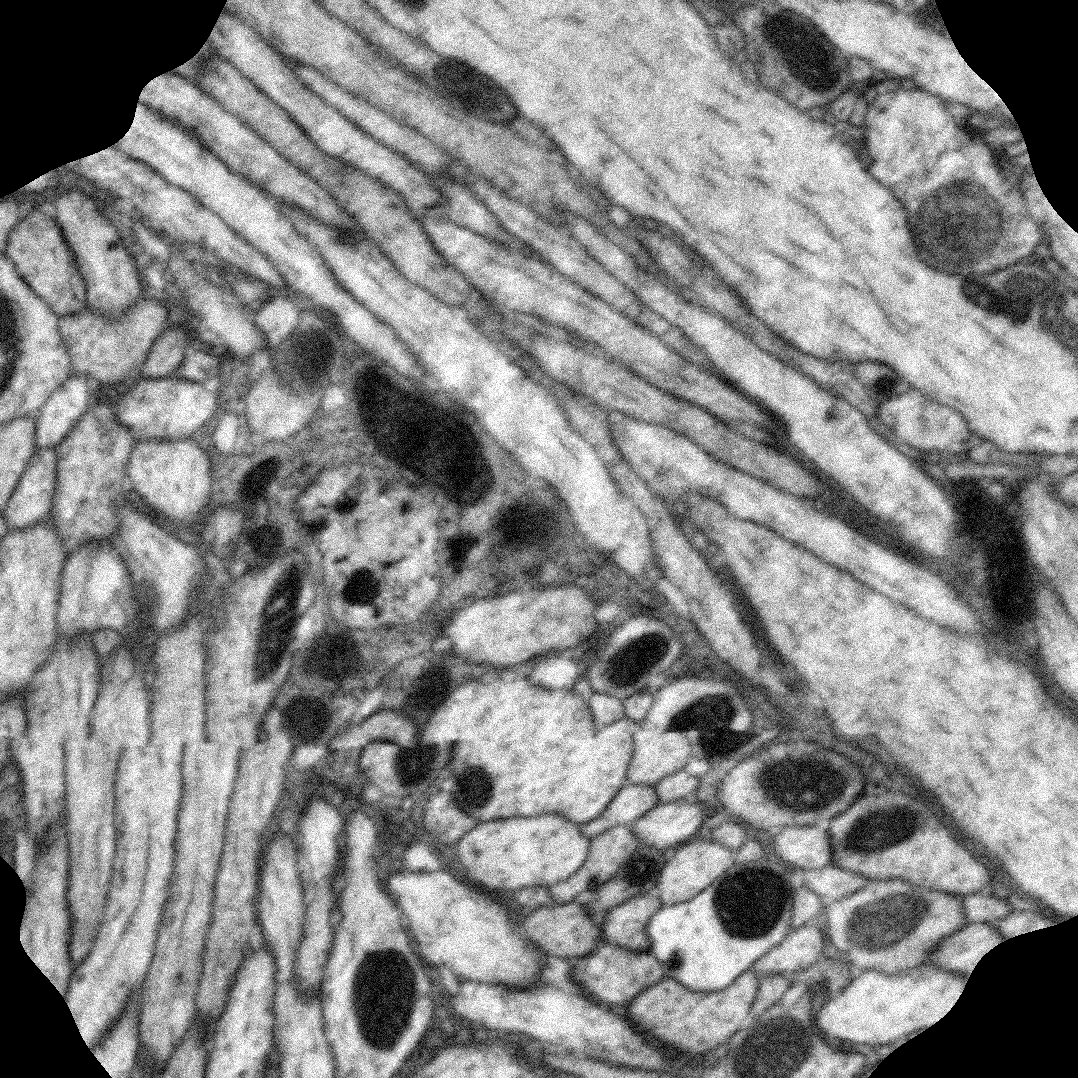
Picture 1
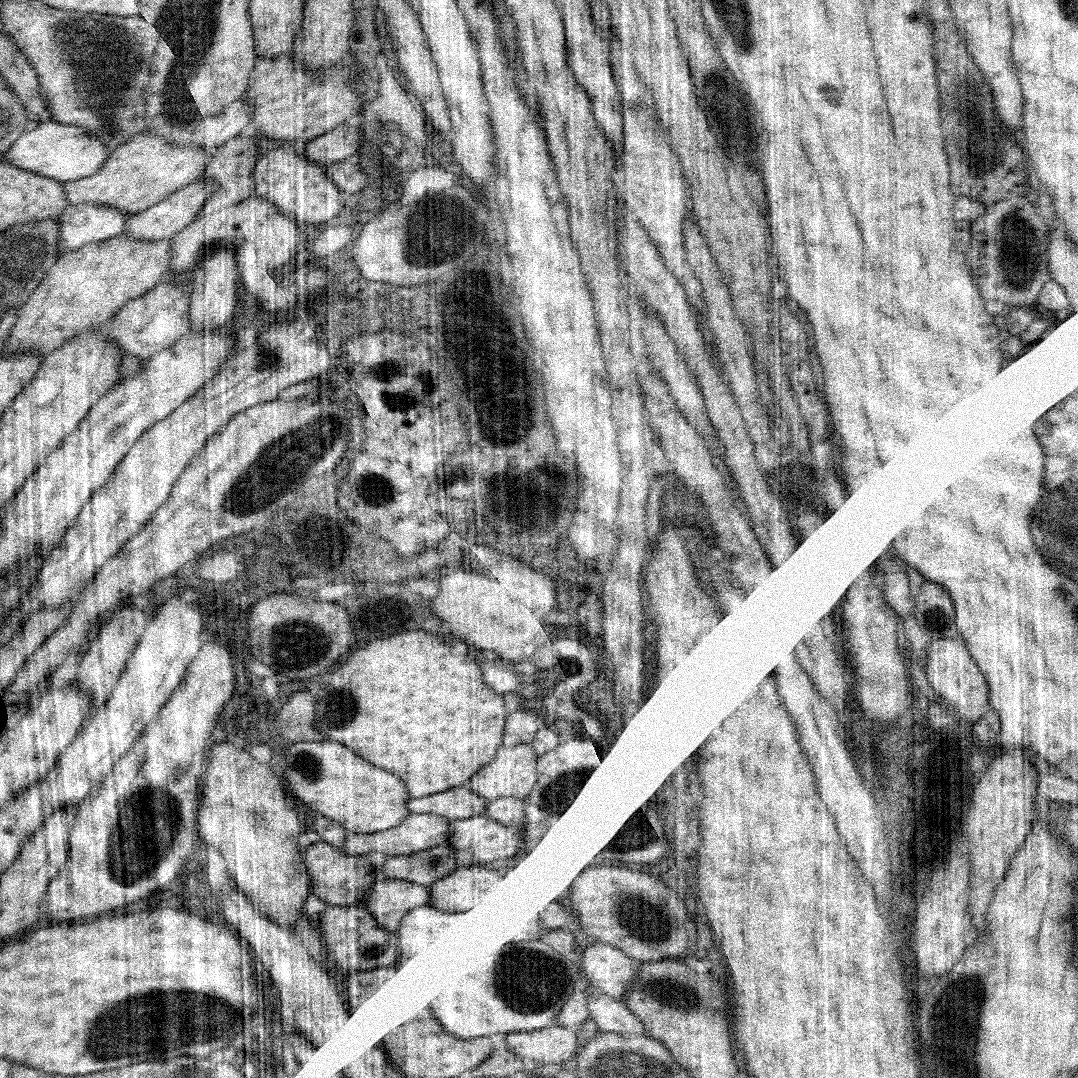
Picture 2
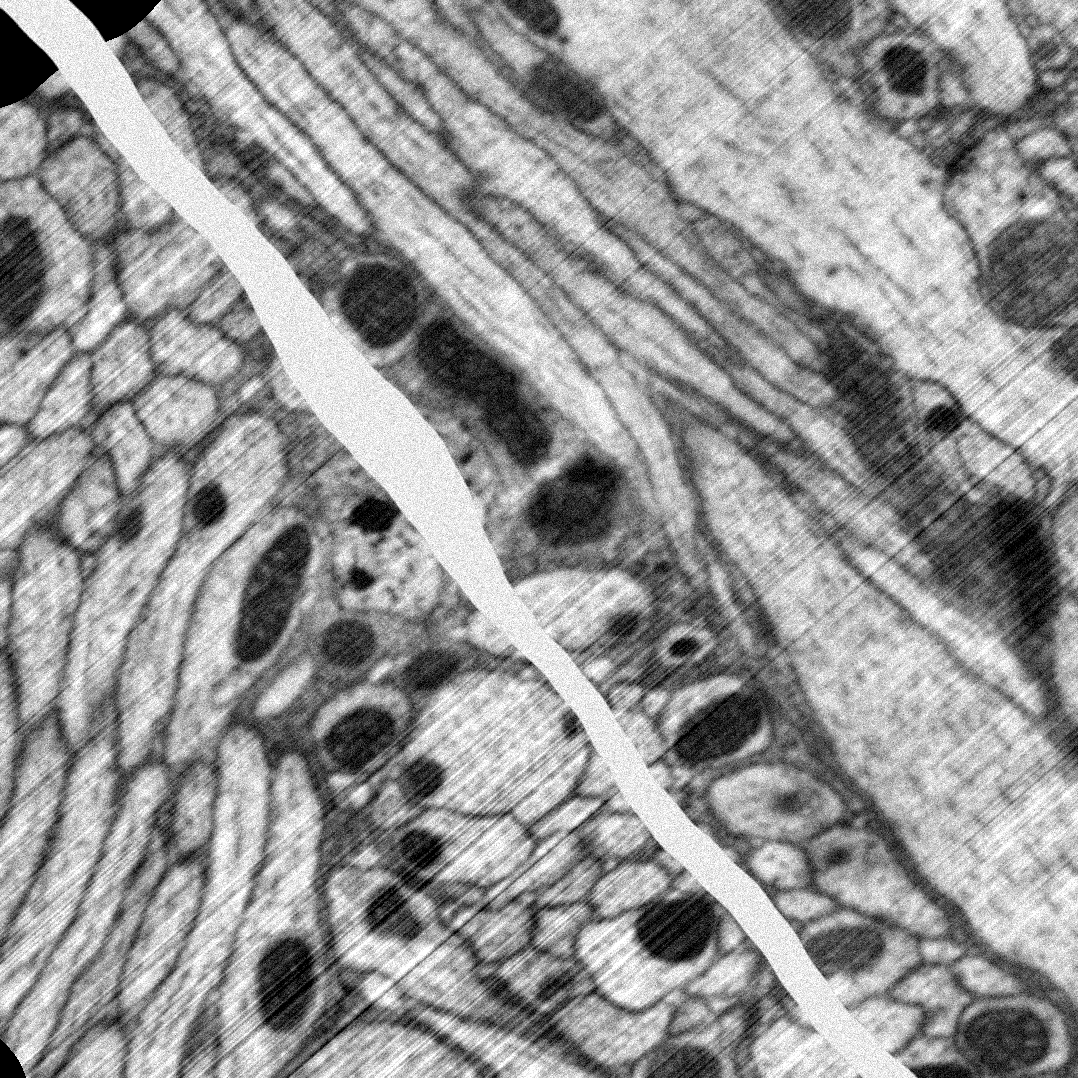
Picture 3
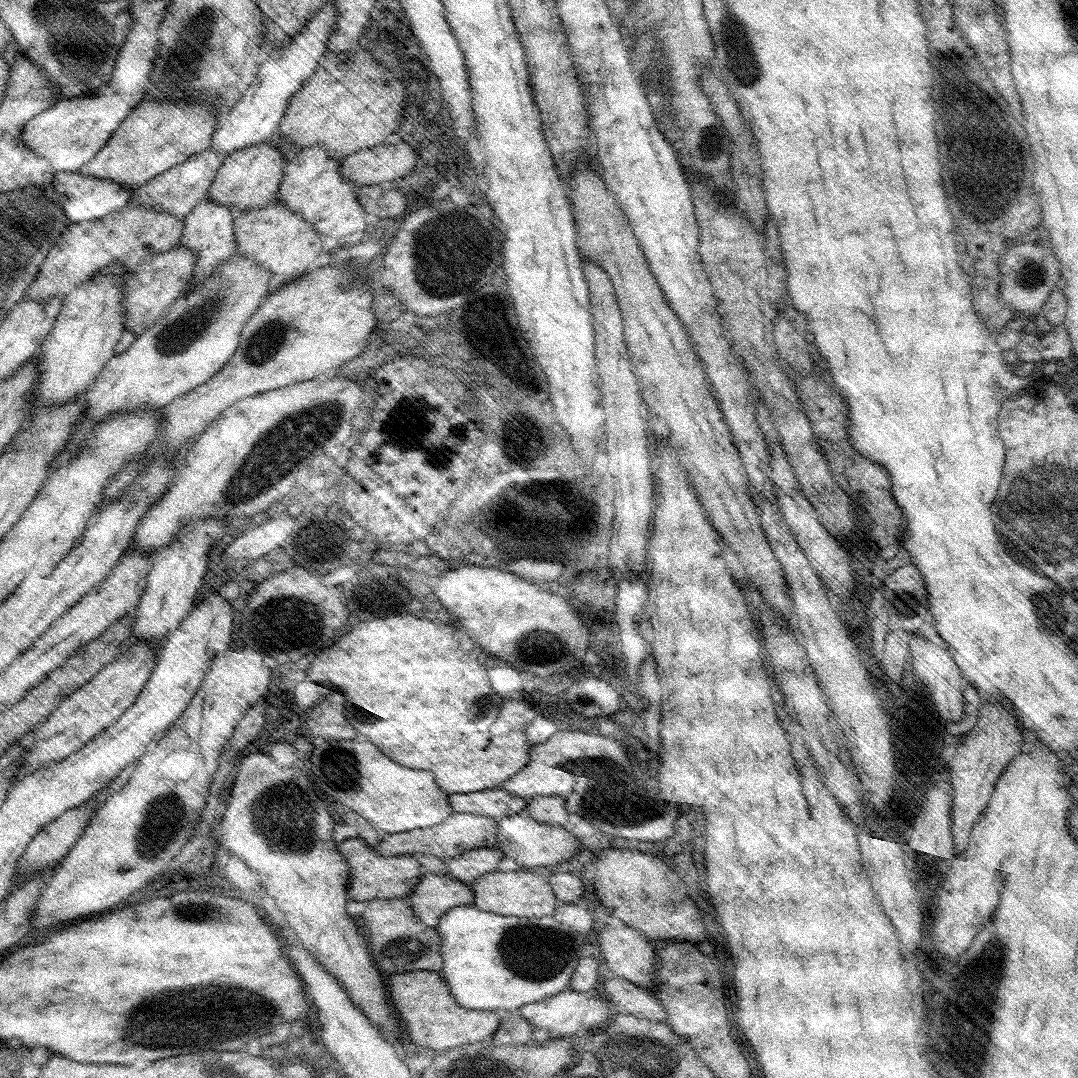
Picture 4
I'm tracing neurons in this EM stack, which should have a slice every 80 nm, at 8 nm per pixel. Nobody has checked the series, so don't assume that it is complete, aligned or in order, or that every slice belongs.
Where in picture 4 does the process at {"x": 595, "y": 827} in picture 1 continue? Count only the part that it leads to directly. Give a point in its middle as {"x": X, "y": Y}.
{"x": 493, "y": 804}

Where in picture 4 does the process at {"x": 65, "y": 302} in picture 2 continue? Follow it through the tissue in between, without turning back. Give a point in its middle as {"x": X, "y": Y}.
{"x": 88, "y": 248}

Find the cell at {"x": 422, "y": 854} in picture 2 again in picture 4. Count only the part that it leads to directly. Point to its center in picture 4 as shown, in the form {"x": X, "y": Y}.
{"x": 474, "y": 863}

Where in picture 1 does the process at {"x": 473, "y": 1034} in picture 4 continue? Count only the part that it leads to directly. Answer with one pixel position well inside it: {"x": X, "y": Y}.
{"x": 692, "y": 1025}

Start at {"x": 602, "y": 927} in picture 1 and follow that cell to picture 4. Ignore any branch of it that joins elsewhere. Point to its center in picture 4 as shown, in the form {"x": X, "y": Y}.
{"x": 435, "y": 895}

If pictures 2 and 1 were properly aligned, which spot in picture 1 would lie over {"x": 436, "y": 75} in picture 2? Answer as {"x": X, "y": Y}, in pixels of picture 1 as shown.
{"x": 221, "y": 225}

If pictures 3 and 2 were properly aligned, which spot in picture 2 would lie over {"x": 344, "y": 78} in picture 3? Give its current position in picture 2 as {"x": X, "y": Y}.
{"x": 534, "y": 8}

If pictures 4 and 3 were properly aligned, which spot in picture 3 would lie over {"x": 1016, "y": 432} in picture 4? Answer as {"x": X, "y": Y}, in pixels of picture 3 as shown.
{"x": 966, "y": 213}

